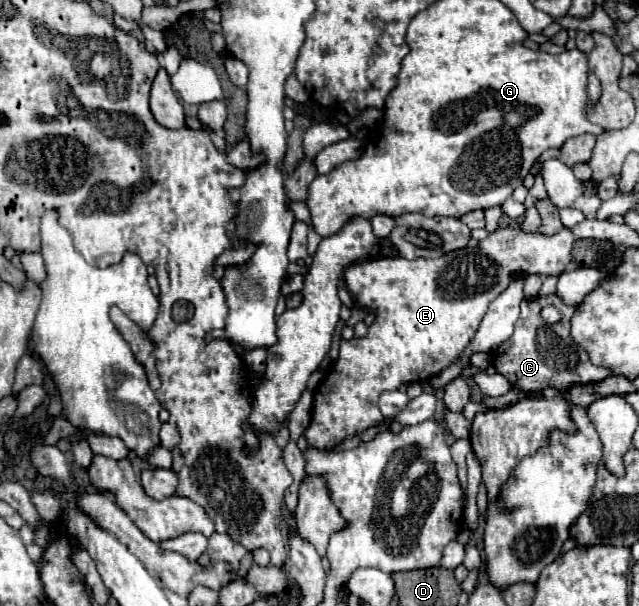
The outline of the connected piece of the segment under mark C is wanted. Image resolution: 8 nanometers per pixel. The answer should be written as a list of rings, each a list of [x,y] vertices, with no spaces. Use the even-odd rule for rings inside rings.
[[[556,295],[548,297],[534,297],[534,299],[524,299],[520,305],[520,317],[514,325],[512,333],[512,347],[510,339],[500,343],[492,353],[492,365],[498,373],[502,373],[514,387],[522,391],[540,391],[544,387],[556,387],[556,389],[566,389],[572,383],[592,383],[610,377],[608,369],[594,367],[592,361],[588,359],[588,353],[578,347],[572,337],[570,337],[570,317],[576,311],[576,307],[564,305]],[[546,305],[554,305],[560,313],[562,319],[558,323],[546,325],[540,311]]]

